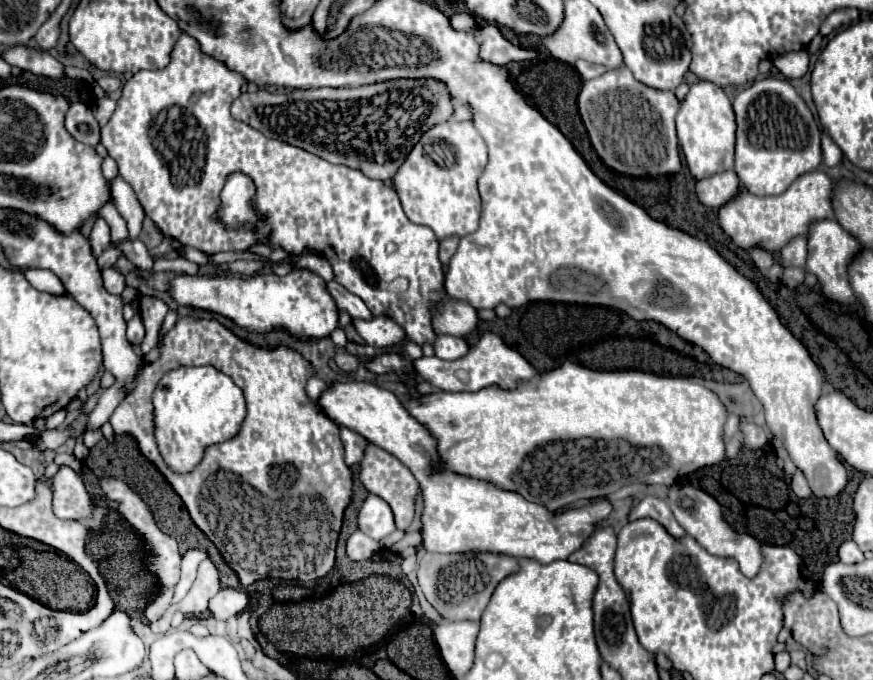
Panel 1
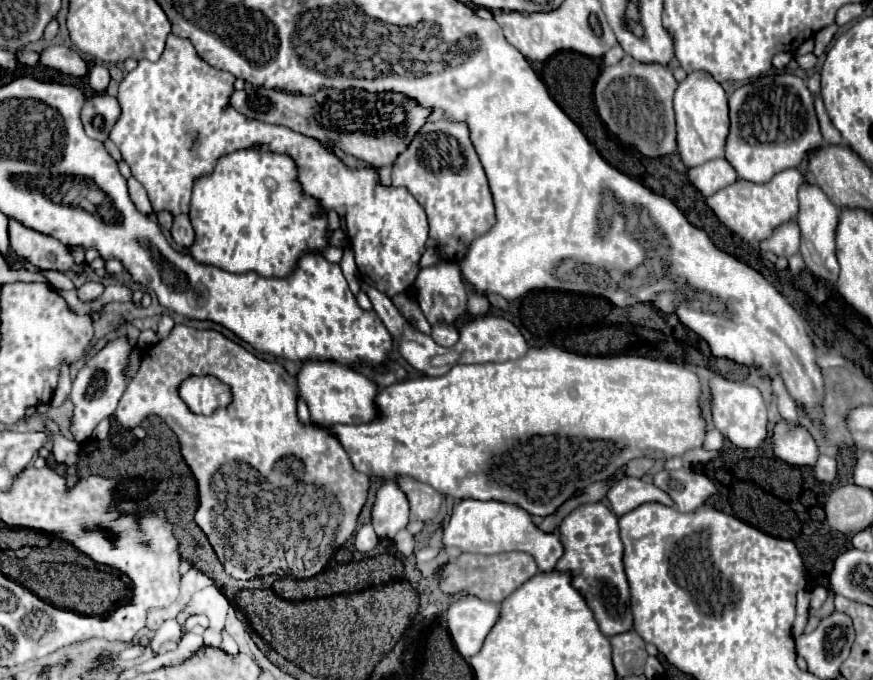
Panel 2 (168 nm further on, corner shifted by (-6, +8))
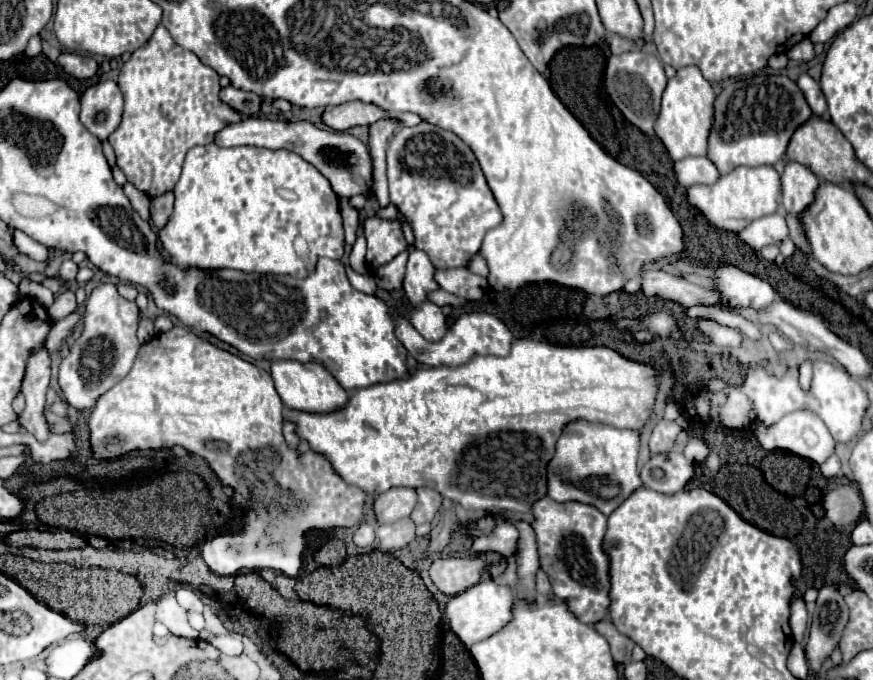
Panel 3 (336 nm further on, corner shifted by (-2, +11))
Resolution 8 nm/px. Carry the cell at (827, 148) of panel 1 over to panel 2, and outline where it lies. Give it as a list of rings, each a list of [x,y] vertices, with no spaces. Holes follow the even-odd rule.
[[[816,98],[816,112],[818,112],[818,120],[820,120],[820,130],[822,130],[822,136],[824,136],[824,142],[830,144],[830,146],[838,146],[842,144],[842,136],[840,132],[832,126],[826,110],[824,110],[824,104],[820,98]]]

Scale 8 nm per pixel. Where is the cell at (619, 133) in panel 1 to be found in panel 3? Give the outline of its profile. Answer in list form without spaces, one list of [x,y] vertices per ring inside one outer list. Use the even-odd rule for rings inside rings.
[[[628,51],[622,55],[612,55],[606,65],[606,79],[604,87],[622,115],[636,125],[640,131],[654,135],[654,121],[660,113],[660,99],[666,87],[666,75],[662,69],[662,61],[646,51]]]

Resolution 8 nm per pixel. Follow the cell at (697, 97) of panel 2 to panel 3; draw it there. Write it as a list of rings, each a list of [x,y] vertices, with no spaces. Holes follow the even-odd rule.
[[[682,67],[676,71],[662,95],[660,115],[656,117],[654,131],[664,143],[672,161],[684,159],[688,155],[706,155],[708,147],[708,133],[712,127],[714,115],[714,91],[710,83],[702,77],[698,67]]]

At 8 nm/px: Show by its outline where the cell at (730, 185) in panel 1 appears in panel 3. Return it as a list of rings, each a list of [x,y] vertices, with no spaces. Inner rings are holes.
[[[684,157],[673,161],[673,169],[678,183],[684,187],[708,185],[720,177],[716,165],[708,157]]]

